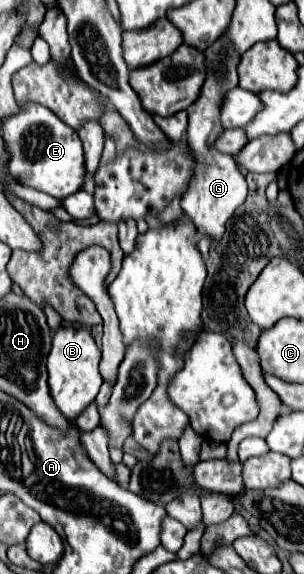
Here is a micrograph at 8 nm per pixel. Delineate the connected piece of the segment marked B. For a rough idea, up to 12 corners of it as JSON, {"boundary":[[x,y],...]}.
{"boundary":[[58,327],[48,385],[74,421],[98,395],[100,349],[86,327]]}

